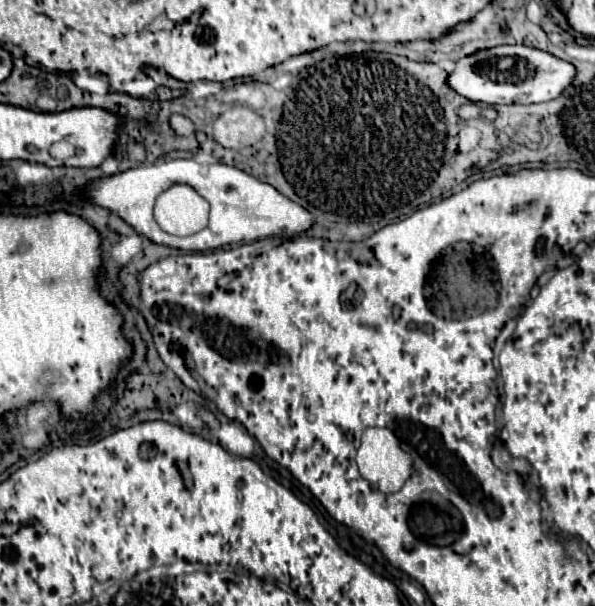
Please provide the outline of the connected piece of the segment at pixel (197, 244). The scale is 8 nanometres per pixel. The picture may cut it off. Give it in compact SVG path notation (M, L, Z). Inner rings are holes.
M194 159L158 161L152 165L140 165L110 177L102 177L96 183L92 183L88 189L84 189L82 195L88 203L118 213L130 227L134 227L140 235L148 237L150 241L176 247L182 251L212 251L230 243L248 243L272 235L304 233L314 223L314 215L310 215L310 211L286 199L272 185L262 183L252 175L224 163L200 165ZM176 183L192 185L210 203L210 221L202 229L202 233L194 233L188 237L174 237L164 233L154 221L152 209L156 197Z

